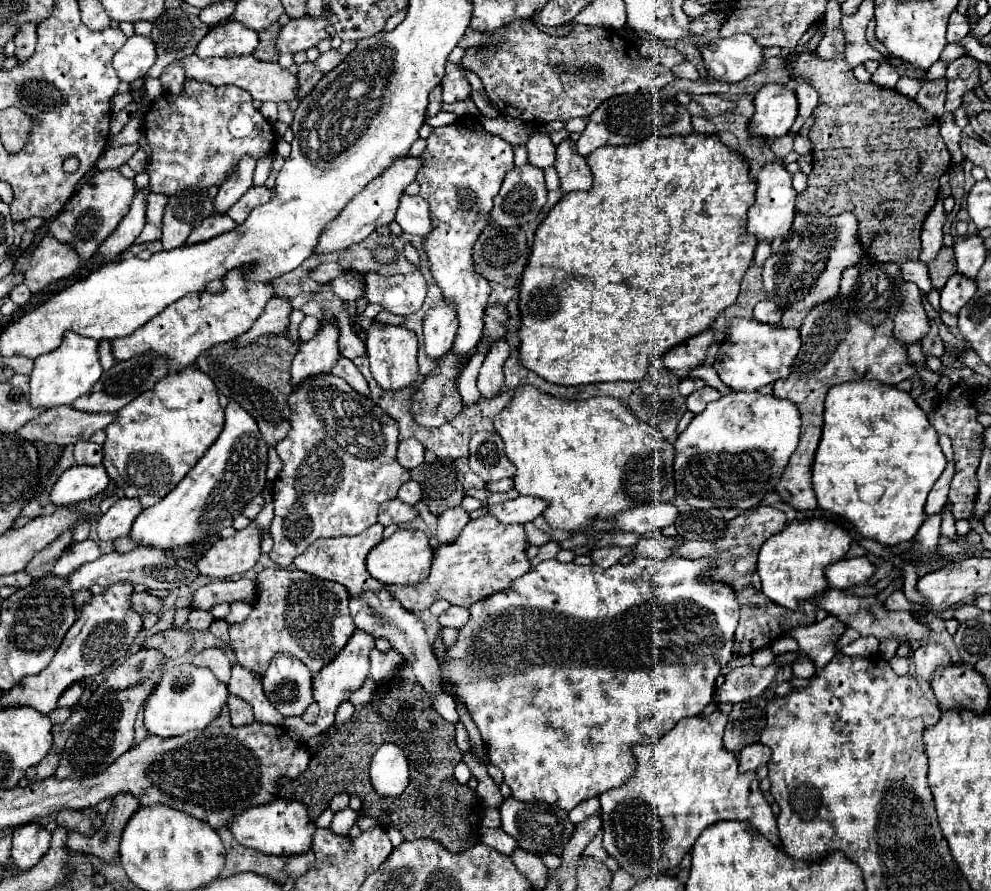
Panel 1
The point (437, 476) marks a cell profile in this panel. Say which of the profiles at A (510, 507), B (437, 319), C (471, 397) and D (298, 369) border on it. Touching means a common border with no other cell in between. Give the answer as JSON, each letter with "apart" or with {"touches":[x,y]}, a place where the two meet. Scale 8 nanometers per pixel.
{"A":"apart","B":"apart","C":"apart","D":"apart"}

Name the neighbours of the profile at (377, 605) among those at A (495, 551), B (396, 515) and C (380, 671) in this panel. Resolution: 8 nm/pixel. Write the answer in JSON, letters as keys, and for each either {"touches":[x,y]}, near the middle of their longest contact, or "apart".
{"A":{"touches":[398,601]},"B":"apart","C":{"touches":[398,654]}}

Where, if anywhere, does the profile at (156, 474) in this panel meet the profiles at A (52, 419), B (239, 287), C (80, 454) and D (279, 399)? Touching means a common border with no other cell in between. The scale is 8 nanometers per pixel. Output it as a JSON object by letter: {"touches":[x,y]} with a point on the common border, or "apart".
{"A":{"touches":[111,422]},"B":{"touches":[181,368]},"C":{"touches":[102,454]},"D":{"touches":[208,376]}}

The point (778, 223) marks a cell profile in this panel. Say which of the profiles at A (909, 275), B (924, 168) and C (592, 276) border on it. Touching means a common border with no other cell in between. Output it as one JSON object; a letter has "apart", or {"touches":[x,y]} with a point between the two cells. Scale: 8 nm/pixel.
{"A":"apart","B":{"touches":[795,203]},"C":{"touches":[747,212]}}

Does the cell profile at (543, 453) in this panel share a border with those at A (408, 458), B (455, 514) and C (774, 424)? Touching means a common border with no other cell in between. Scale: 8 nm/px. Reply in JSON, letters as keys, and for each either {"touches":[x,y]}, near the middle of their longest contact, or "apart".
{"A":"apart","B":"apart","C":{"touches":[673,467]}}

